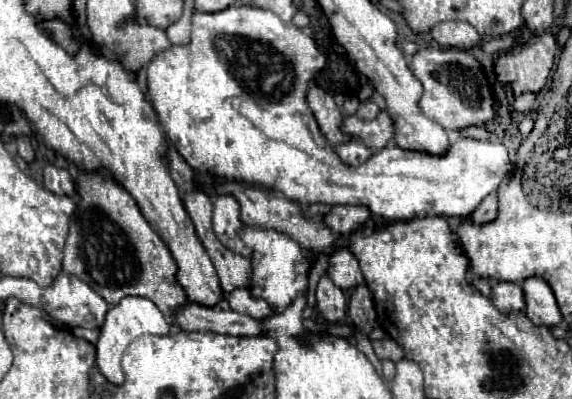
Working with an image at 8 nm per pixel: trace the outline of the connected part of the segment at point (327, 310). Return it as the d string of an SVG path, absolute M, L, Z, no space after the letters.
M323 275L317 285L317 307L321 315L331 323L337 323L339 319L343 319L347 311L347 301L343 291L335 287L335 283L327 275Z

